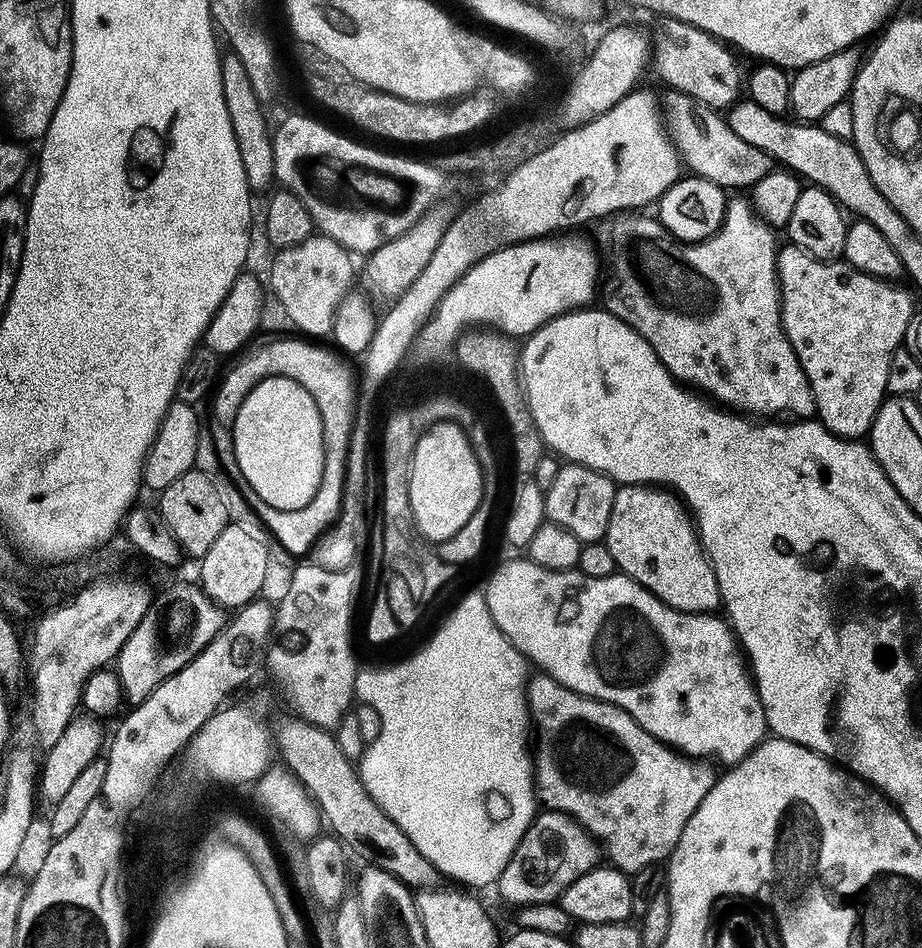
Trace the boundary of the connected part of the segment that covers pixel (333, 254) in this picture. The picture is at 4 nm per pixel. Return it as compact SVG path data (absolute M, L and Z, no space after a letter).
M321 234L307 236L300 244L279 249L272 264L272 288L297 333L308 338L324 338L331 333L336 311L352 284L352 260L349 250Z

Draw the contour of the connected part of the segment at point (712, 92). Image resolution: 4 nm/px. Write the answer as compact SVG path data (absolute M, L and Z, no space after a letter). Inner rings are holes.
M661 19L660 33L650 48L650 64L669 89L683 92L705 109L728 110L742 96L742 72L736 69L733 49L717 36L681 20Z

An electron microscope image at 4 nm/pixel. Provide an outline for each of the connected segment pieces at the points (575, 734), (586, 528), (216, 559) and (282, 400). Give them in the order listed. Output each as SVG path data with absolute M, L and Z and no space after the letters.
M536 674L533 680L531 677L526 695L534 725L534 779L539 803L577 820L602 845L603 855L612 859L611 867L625 874L640 872L659 860L667 861L678 838L682 838L682 830L686 830L686 822L690 822L690 814L698 810L702 798L716 785L718 772L711 768L713 765L707 759L677 752L642 730L626 710L604 700L575 695L553 676Z
M561 463L554 482L550 482L550 486L544 489L544 515L547 523L570 530L570 534L574 534L574 538L578 538L581 544L603 541L608 534L610 510L614 510L617 487L615 480L590 466Z
M230 522L222 534L214 538L214 544L206 550L206 554L199 557L198 564L198 584L204 593L225 610L239 610L261 595L260 587L268 576L268 548L254 533L247 532L236 522Z
M268 376L254 390L250 390L238 410L231 430L236 464L262 502L278 510L298 510L306 506L310 498L314 498L324 473L322 418L314 398L310 398L310 394L306 394L298 382L281 376Z

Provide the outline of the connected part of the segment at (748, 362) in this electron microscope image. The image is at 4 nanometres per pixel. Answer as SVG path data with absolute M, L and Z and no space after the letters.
M736 194L736 196L727 201L726 207L724 209L724 223L720 225L718 231L715 232L714 235L708 236L705 240L698 240L695 243L685 242L683 240L677 240L675 236L671 236L668 232L664 231L664 225L660 223L659 219L653 218L652 220L648 216L639 216L642 215L639 211L629 210L629 211L621 211L619 214L610 215L605 219L599 221L598 227L600 227L600 248L598 244L598 252L602 257L602 296L604 292L604 304L603 307L607 309L607 311L611 312L612 315L617 316L619 320L622 322L626 322L629 324L636 333L642 338L646 338L646 342L652 347L654 350L654 354L658 354L658 358L661 362L666 366L666 370L670 370L670 374L675 376L677 380L683 382L688 386L695 386L701 393L707 394L715 403L729 409L735 410L740 414L751 414L756 418L776 418L779 412L793 412L791 415L796 418L812 418L816 416L816 403L814 402L814 394L810 390L810 382L806 378L806 374L802 370L802 366L798 362L798 358L794 354L794 346L790 346L790 342L788 341L788 335L784 333L784 324L780 320L780 282L776 278L776 254L778 251L778 243L776 244L776 236L777 233L774 231L772 227L769 226L765 220L761 218L761 216L756 215L755 208L752 207L751 203L747 199L744 200L742 195Z

